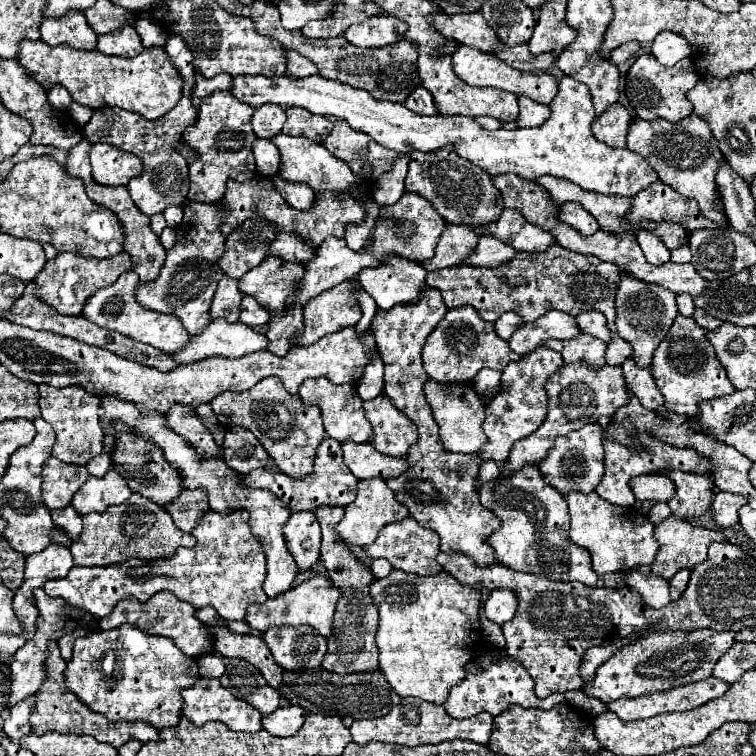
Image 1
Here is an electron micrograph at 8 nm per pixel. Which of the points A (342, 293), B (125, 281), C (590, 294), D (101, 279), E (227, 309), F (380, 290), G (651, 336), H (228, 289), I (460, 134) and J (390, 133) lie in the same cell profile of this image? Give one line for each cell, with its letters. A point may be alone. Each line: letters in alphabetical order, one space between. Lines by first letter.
A
B
C
D
E H
F
G
I J

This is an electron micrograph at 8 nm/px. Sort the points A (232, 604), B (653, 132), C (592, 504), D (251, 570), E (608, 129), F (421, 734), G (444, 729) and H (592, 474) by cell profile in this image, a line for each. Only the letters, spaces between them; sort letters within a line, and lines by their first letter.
A D
B
C
E
F G
H

